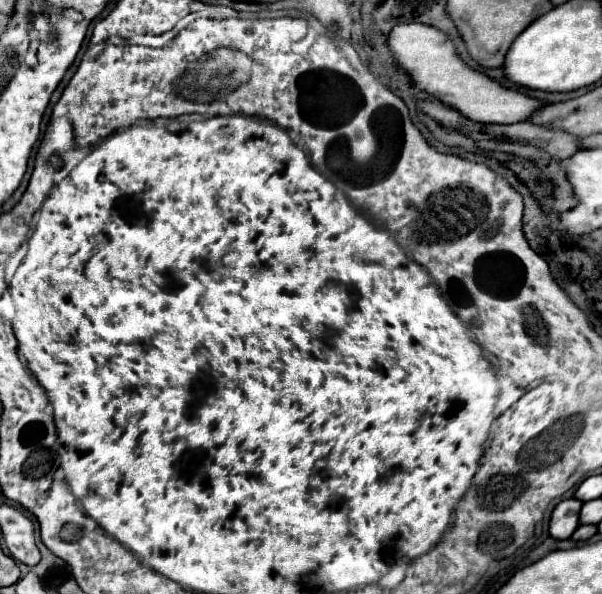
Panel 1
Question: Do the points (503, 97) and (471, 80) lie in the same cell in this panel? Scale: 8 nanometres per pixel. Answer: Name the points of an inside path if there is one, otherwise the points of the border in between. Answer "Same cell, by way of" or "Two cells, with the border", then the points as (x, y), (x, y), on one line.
Same cell, by way of (487, 85)

